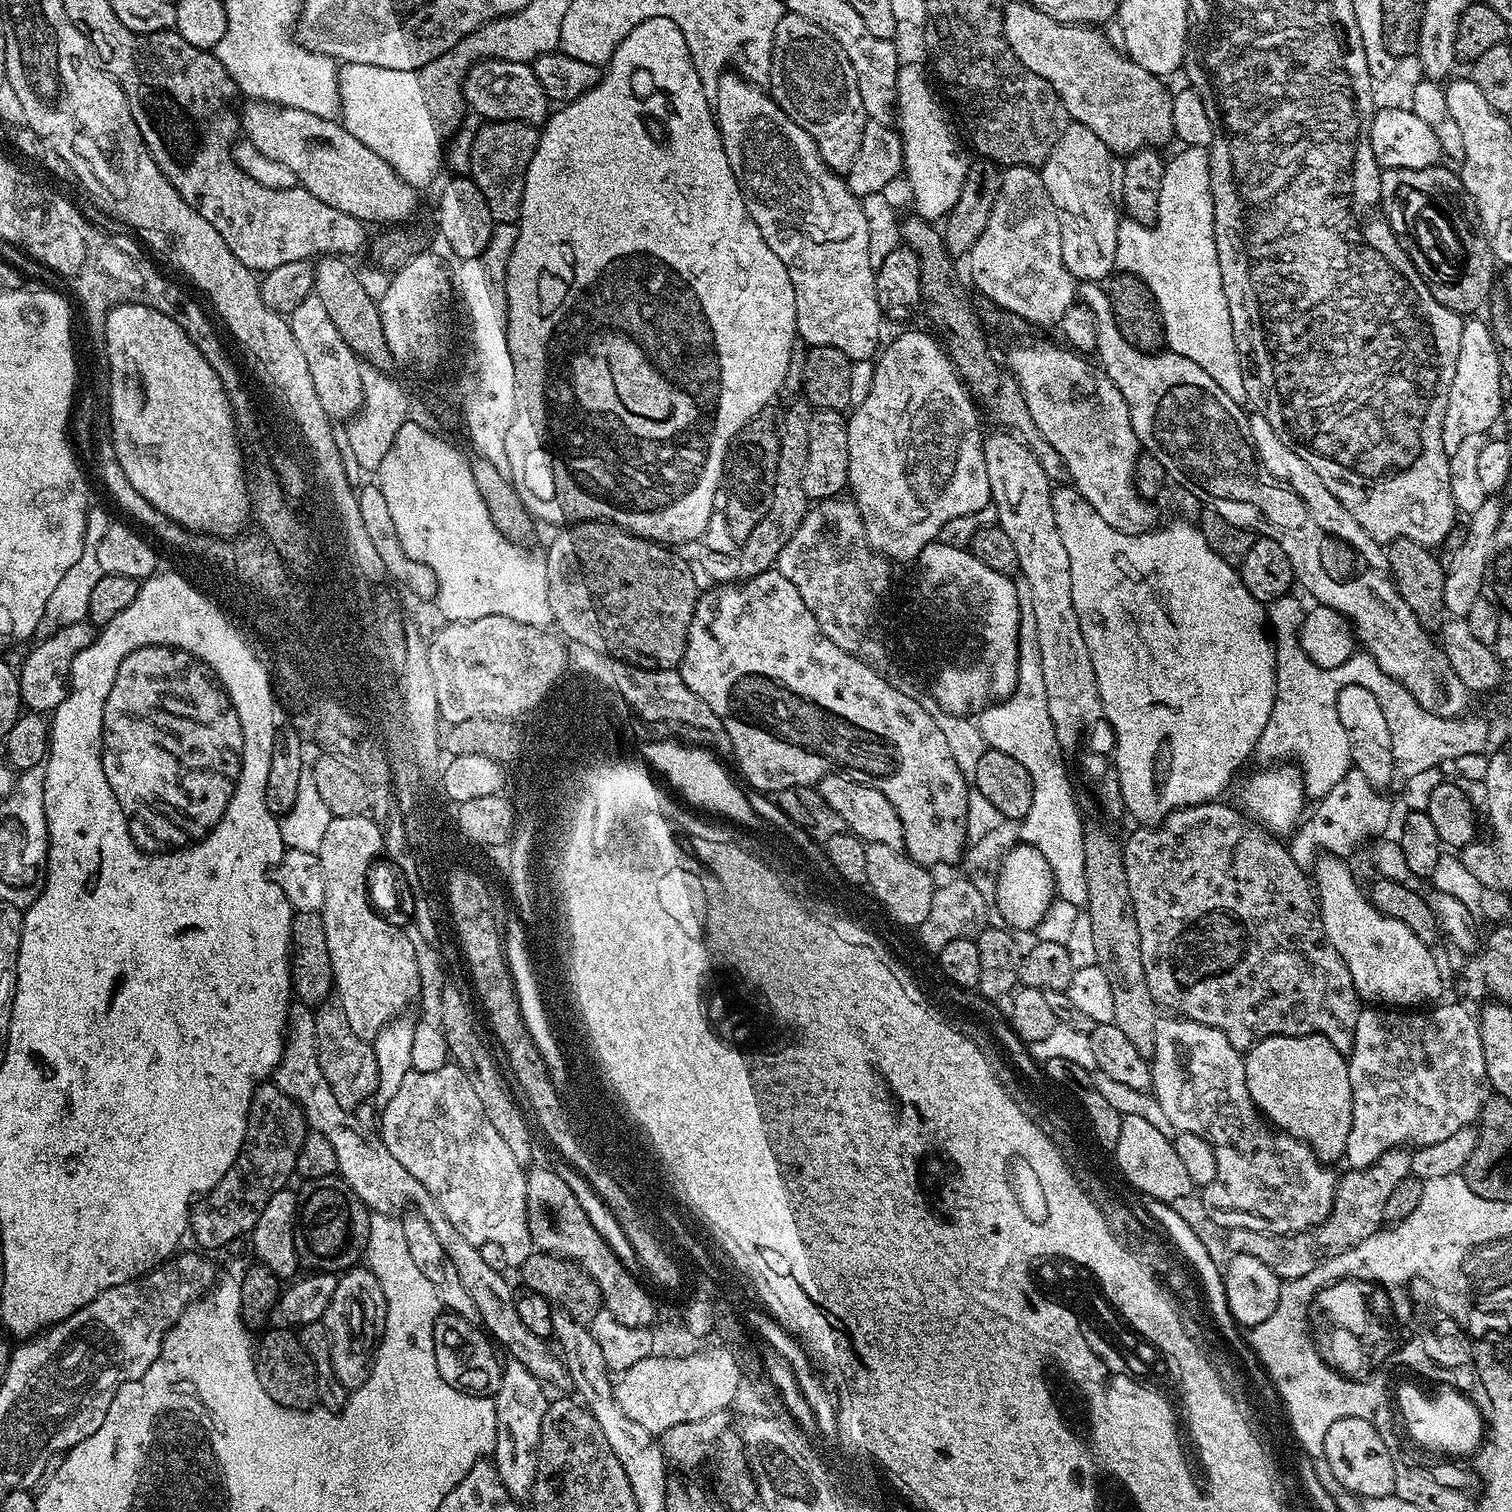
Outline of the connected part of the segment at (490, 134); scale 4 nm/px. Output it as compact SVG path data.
M494 120L481 125L475 129L472 137L470 179L476 183L478 190L482 190L482 198L486 198L486 206L490 206L490 214L496 224L516 224L520 219L526 170L530 166L530 158L534 156L536 143L540 141L539 131L533 125L523 124L520 120Z

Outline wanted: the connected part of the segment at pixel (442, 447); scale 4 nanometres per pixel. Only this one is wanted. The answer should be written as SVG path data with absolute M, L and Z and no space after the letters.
M416 424L403 425L394 438L394 443L400 444L402 456L402 498L398 502L402 508L402 520L394 522L402 550L414 562L424 563L436 575L434 604L440 607L445 621L505 616L535 628L551 625L550 597L546 595L546 574L541 561L537 557L535 560L524 549L527 547L506 539L498 526L494 526L494 518L490 518L490 510L474 483L469 457L464 457L443 438L443 435L422 430Z

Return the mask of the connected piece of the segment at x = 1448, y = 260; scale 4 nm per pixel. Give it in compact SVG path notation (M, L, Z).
M1433 166L1424 169L1383 169L1380 173L1380 206L1393 234L1400 240L1401 246L1408 253L1418 274L1426 282L1430 294L1458 315L1467 317L1476 314L1480 307L1489 303L1493 295L1492 279L1498 276L1498 261L1493 256L1484 230L1480 227L1480 215L1471 203L1463 202L1456 195L1461 195L1462 185L1448 168Z

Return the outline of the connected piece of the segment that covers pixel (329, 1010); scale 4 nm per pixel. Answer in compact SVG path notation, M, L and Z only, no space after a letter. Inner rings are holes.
M325 1002L315 1009L315 1013L318 1026L318 1066L322 1066L322 1074L326 1074L326 1082L330 1082L334 1098L338 1098L338 1106L355 1110L359 1104L371 1101L376 1095L378 1058L371 1043L358 1038L358 1034L350 1030L350 1022L346 1022L346 1014L340 1009L339 1003Z

